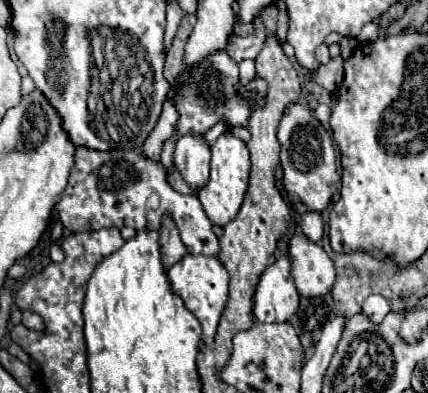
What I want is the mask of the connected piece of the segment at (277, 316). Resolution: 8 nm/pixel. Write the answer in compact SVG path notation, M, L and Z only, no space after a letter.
M280 257L274 265L270 265L254 293L252 315L258 323L286 323L298 311L298 289L290 275L288 257Z

